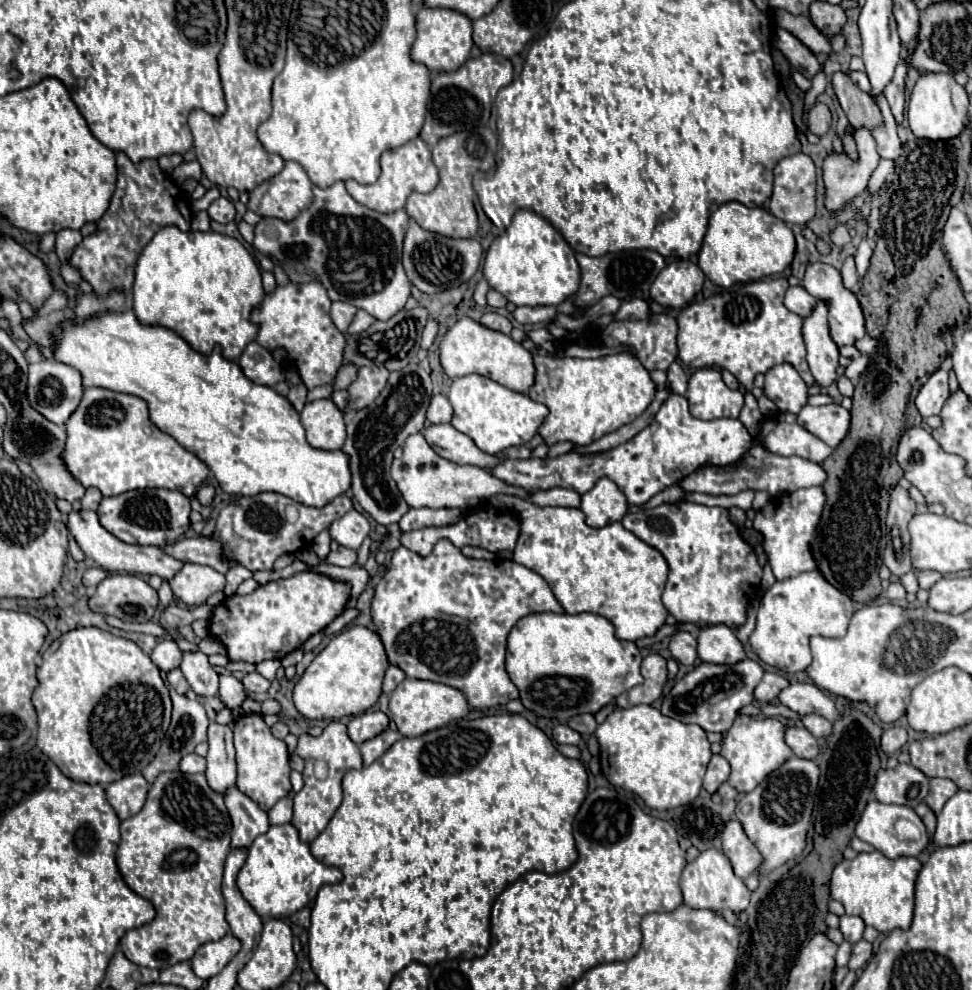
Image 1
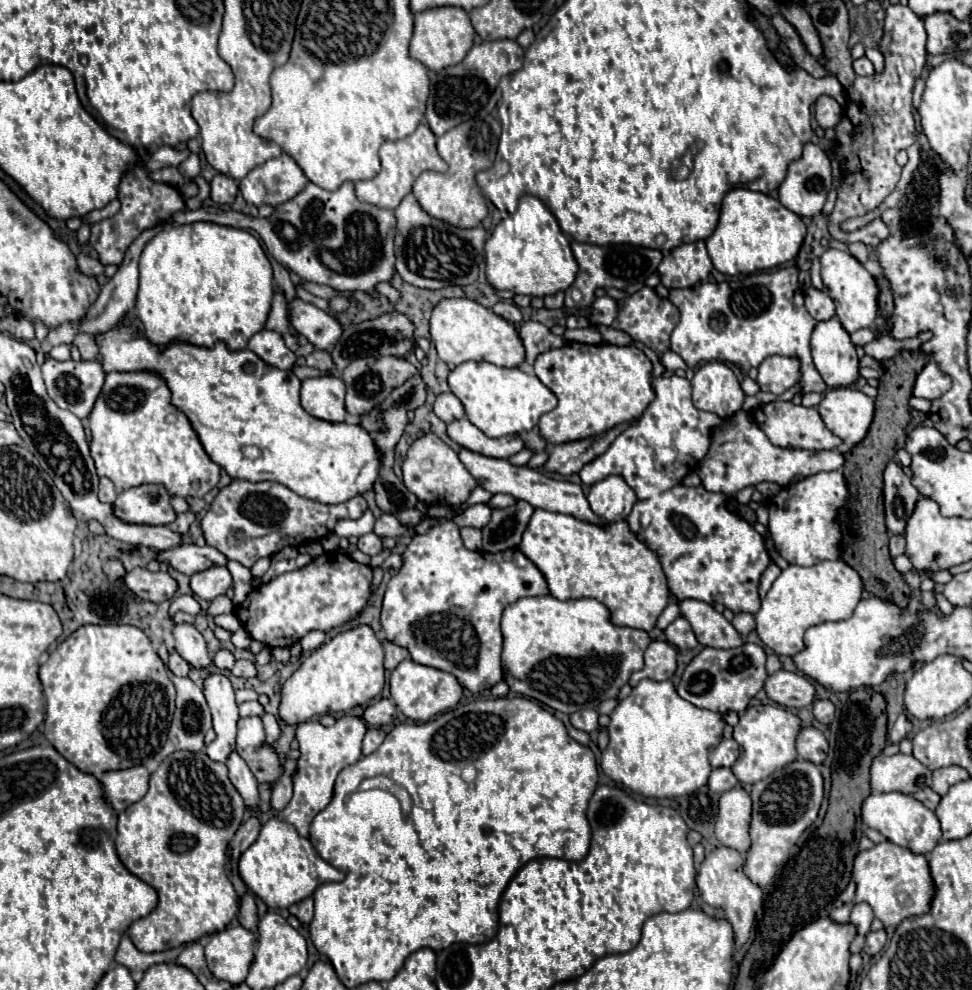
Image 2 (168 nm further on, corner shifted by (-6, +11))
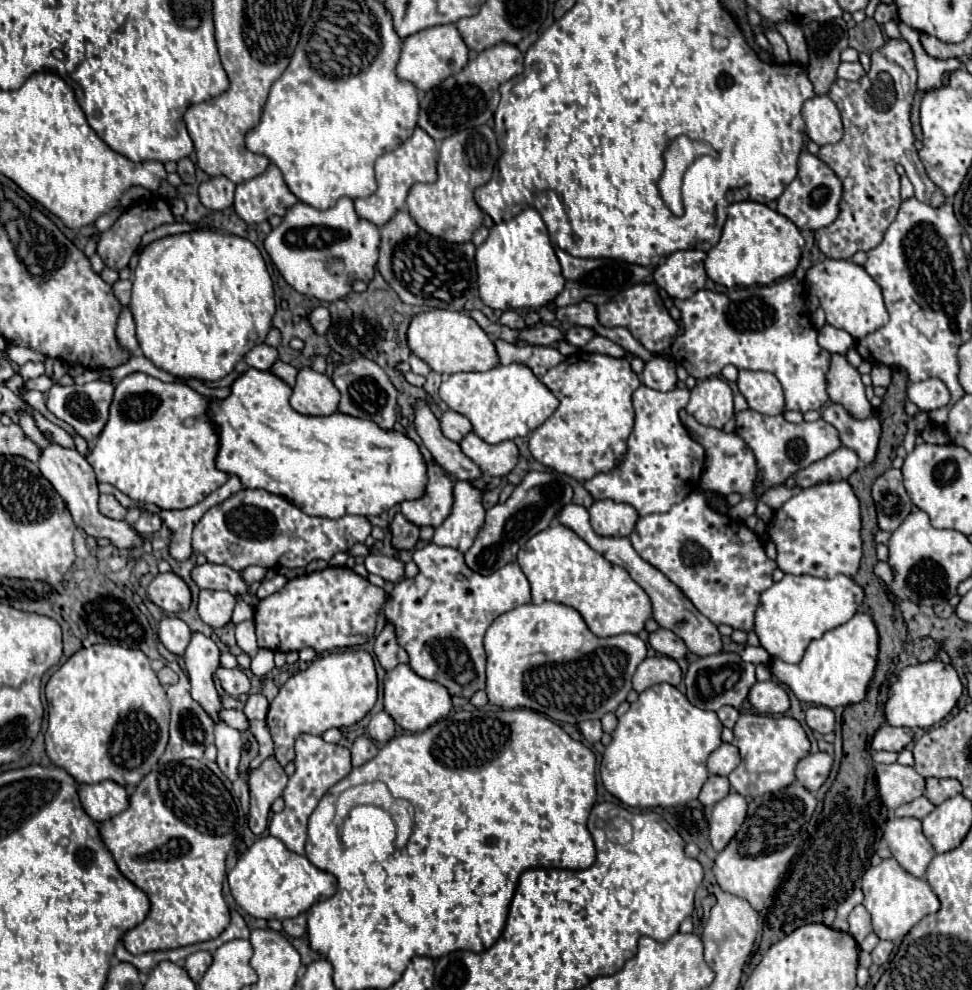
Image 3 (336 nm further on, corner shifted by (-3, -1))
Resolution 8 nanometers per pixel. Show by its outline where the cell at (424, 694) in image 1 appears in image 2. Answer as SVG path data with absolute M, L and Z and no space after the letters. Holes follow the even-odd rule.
M402 660L390 674L390 692L392 692L392 700L396 702L398 710L410 718L410 720L418 720L418 722L426 722L434 716L438 716L440 712L446 712L448 708L454 708L460 698L462 698L462 688L458 684L458 680L442 670L430 668L430 666L422 666L414 660Z

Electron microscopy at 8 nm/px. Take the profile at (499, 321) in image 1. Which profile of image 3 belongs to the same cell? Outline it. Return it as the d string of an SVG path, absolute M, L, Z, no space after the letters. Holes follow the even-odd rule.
M507 310L507 312L503 312L503 314L501 314L501 318L499 318L499 322L501 322L503 326L509 326L509 328L519 328L519 330L525 326L523 318L521 318L515 310Z

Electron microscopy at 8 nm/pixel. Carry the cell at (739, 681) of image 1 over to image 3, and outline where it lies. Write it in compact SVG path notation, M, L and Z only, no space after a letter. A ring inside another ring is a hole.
M733 652L713 654L713 656L705 656L705 658L699 658L693 664L689 664L683 682L685 682L687 700L697 708L713 710L713 712L717 712L721 706L739 708L747 700L749 688L757 682L755 664L743 662L743 666L741 666L739 654L733 654Z

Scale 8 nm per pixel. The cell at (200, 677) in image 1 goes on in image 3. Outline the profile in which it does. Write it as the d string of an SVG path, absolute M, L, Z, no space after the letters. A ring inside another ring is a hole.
M163 618L159 624L159 640L175 656L185 654L185 648L189 644L189 636L191 636L189 626L179 618Z

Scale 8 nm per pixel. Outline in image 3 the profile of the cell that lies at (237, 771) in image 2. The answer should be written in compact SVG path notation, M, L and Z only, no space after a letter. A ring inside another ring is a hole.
M225 722L215 726L215 746L217 746L217 766L219 770L235 782L239 778L239 758L241 758L241 732L229 728Z

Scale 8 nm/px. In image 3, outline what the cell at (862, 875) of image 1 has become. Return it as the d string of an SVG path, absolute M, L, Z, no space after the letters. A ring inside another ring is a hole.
M895 858L883 860L879 866L871 866L863 874L863 906L871 914L873 920L873 932L881 940L899 940L903 938L919 920L923 920L927 914L935 914L939 910L939 898L931 890L929 882L923 878L911 876L907 870L903 870Z

